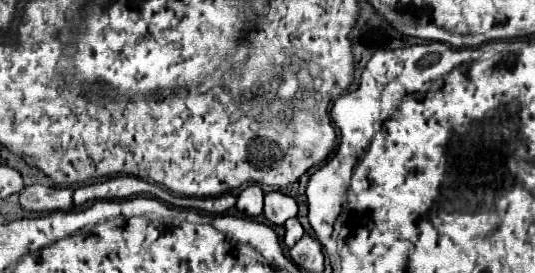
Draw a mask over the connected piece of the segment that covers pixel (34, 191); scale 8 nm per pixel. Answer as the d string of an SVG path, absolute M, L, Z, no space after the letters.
M25 186L19 194L21 206L31 212L53 212L53 210L71 210L73 208L73 190L71 188L53 188L53 186Z

